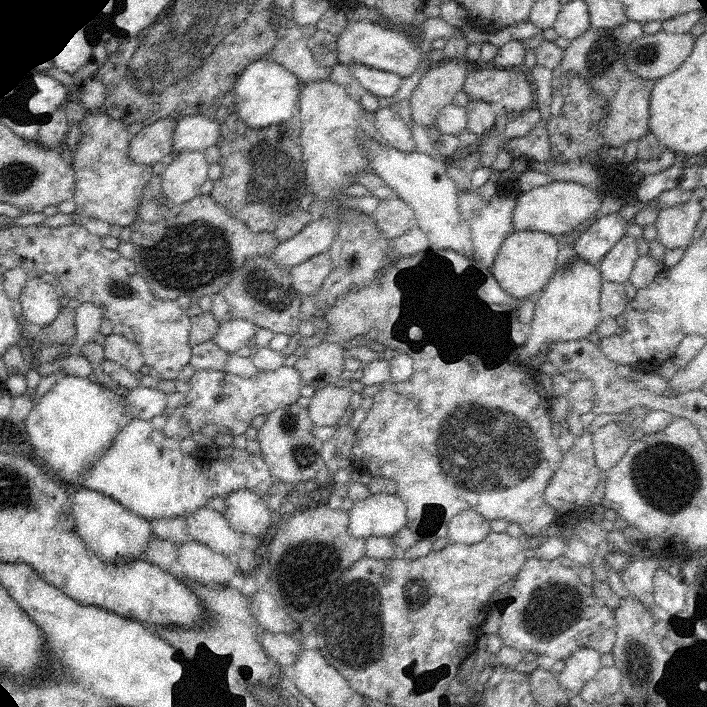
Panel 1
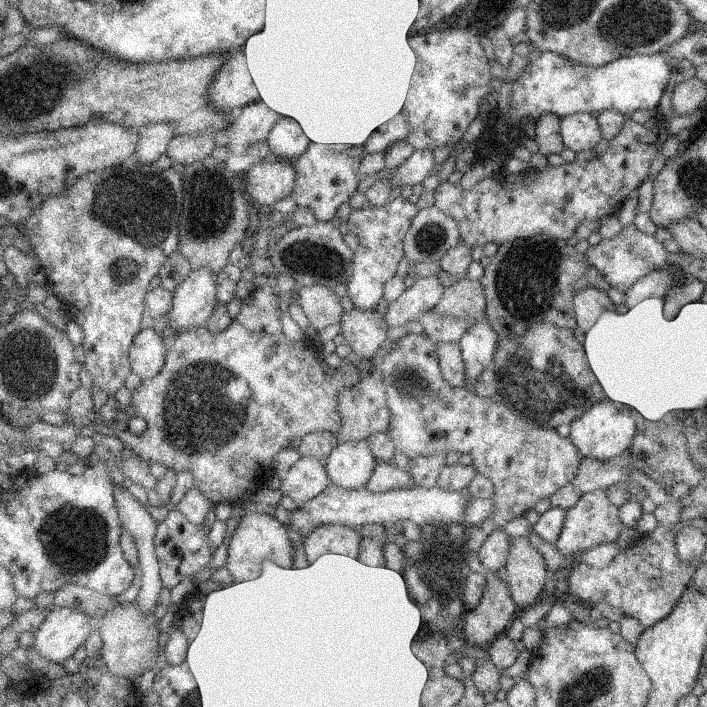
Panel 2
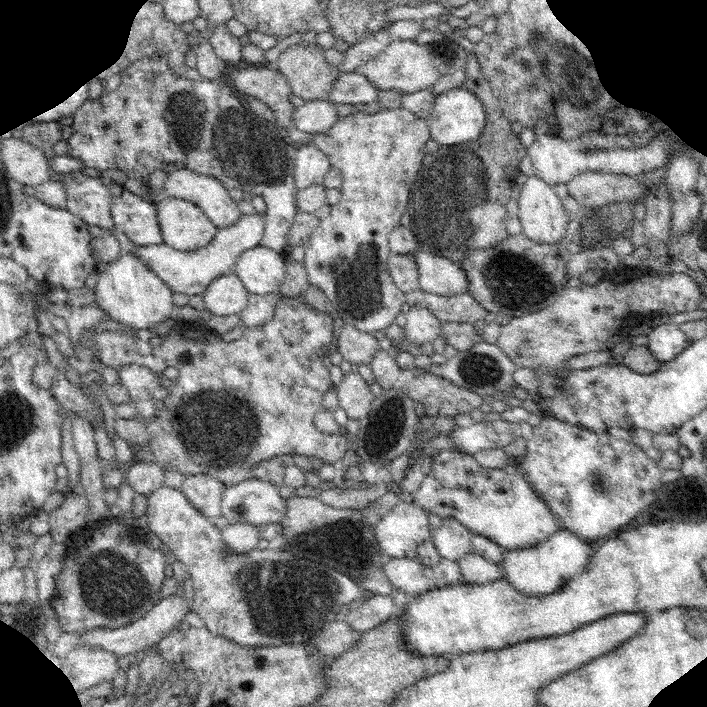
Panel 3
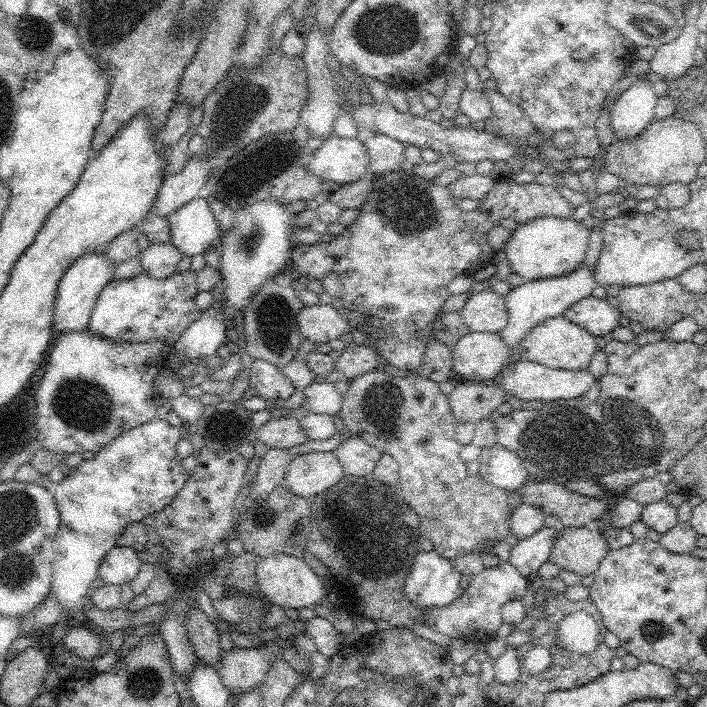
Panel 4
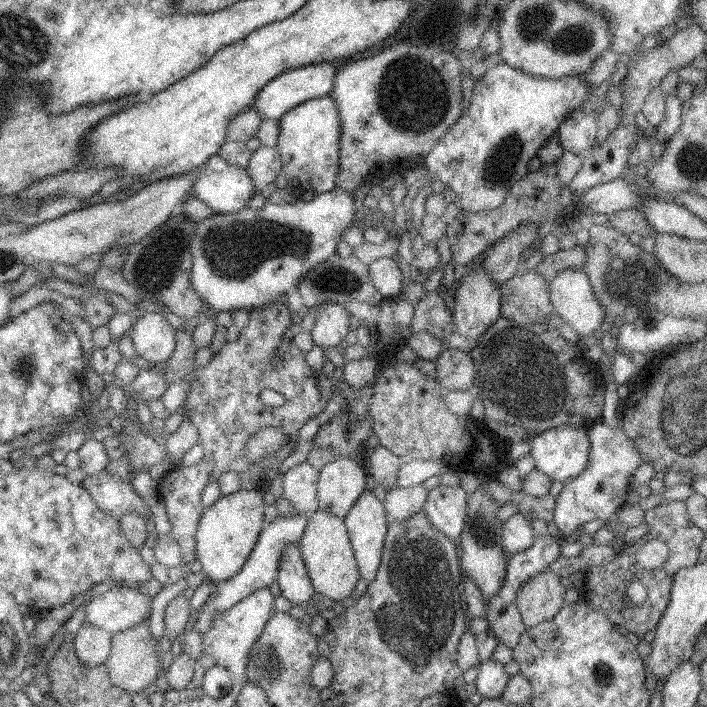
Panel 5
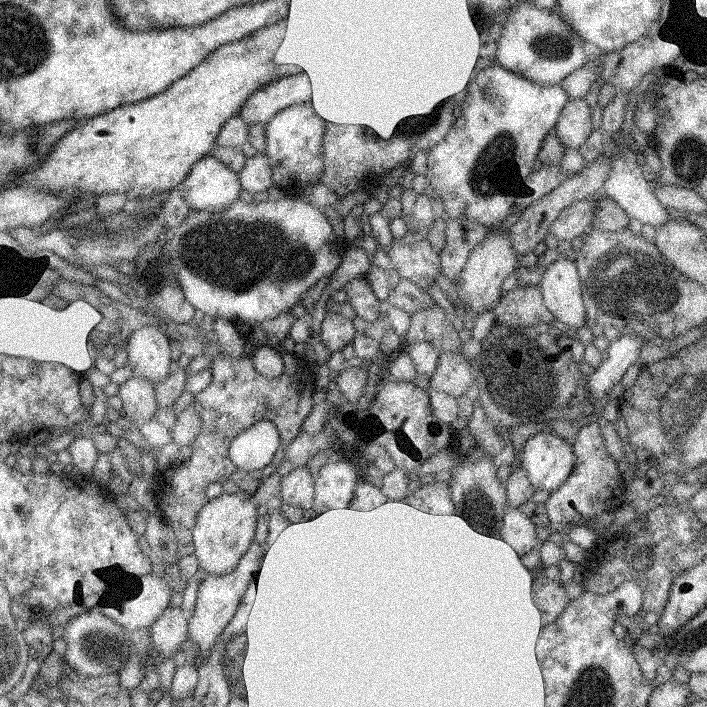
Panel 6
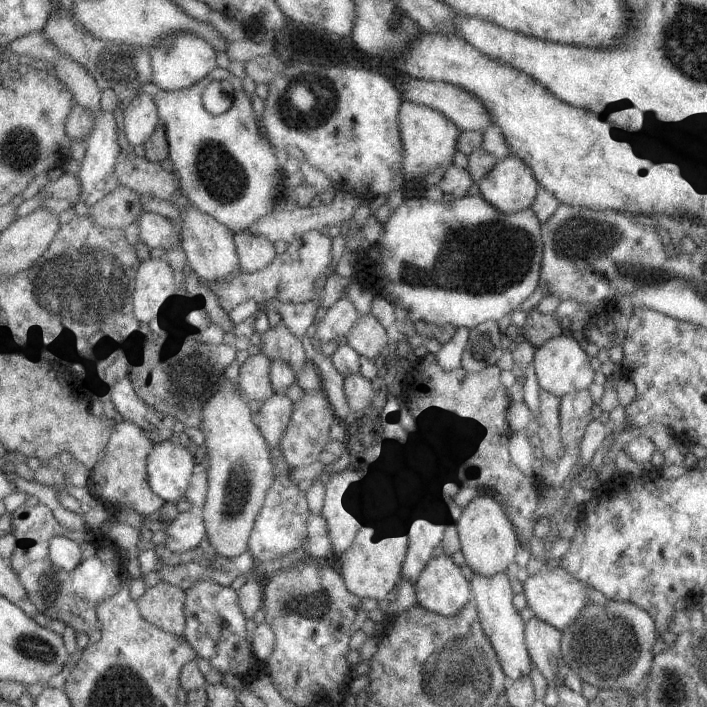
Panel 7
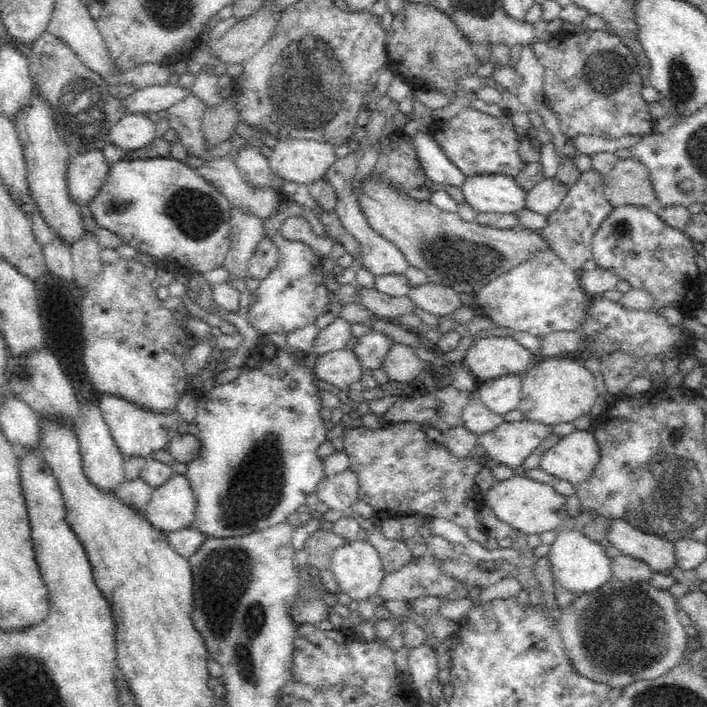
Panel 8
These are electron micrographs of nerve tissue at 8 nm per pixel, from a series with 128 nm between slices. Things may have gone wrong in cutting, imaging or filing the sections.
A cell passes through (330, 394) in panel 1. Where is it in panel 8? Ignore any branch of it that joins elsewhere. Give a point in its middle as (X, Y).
(341, 367)

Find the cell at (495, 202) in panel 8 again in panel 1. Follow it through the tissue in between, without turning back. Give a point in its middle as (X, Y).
(268, 94)

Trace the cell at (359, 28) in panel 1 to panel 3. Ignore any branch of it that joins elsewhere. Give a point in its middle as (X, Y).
(406, 66)

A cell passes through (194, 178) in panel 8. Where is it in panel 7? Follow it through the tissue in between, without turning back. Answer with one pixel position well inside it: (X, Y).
(225, 167)

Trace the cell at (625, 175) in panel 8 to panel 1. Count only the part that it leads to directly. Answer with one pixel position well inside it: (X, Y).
(437, 90)

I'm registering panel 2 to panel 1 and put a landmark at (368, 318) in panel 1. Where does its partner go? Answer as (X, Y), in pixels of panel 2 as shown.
(374, 384)

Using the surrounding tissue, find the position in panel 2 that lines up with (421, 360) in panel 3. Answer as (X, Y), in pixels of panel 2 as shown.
(398, 283)

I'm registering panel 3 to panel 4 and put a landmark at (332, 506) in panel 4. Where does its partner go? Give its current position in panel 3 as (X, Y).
(457, 249)

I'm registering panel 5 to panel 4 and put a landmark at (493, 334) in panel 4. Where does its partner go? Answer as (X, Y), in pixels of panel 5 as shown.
(325, 492)

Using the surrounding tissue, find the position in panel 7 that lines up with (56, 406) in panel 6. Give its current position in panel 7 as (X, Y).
(650, 406)

